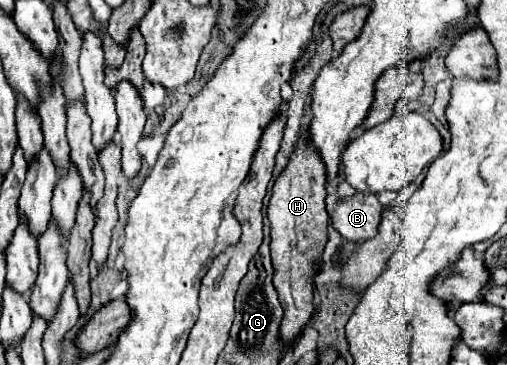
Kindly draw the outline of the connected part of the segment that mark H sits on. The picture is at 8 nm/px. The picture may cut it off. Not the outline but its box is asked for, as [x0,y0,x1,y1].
[268,132,328,344]

